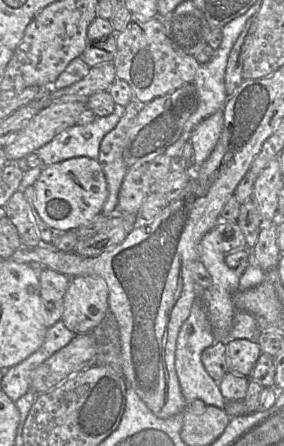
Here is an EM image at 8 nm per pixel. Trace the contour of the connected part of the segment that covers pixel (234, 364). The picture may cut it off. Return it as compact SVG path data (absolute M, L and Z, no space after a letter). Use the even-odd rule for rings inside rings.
M229 339L226 342L229 372L249 377L261 353L257 341Z

